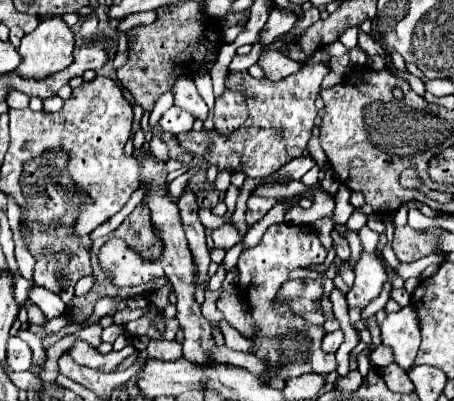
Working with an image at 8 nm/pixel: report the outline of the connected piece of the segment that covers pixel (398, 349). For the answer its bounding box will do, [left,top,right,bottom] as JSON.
[380,306,420,370]

